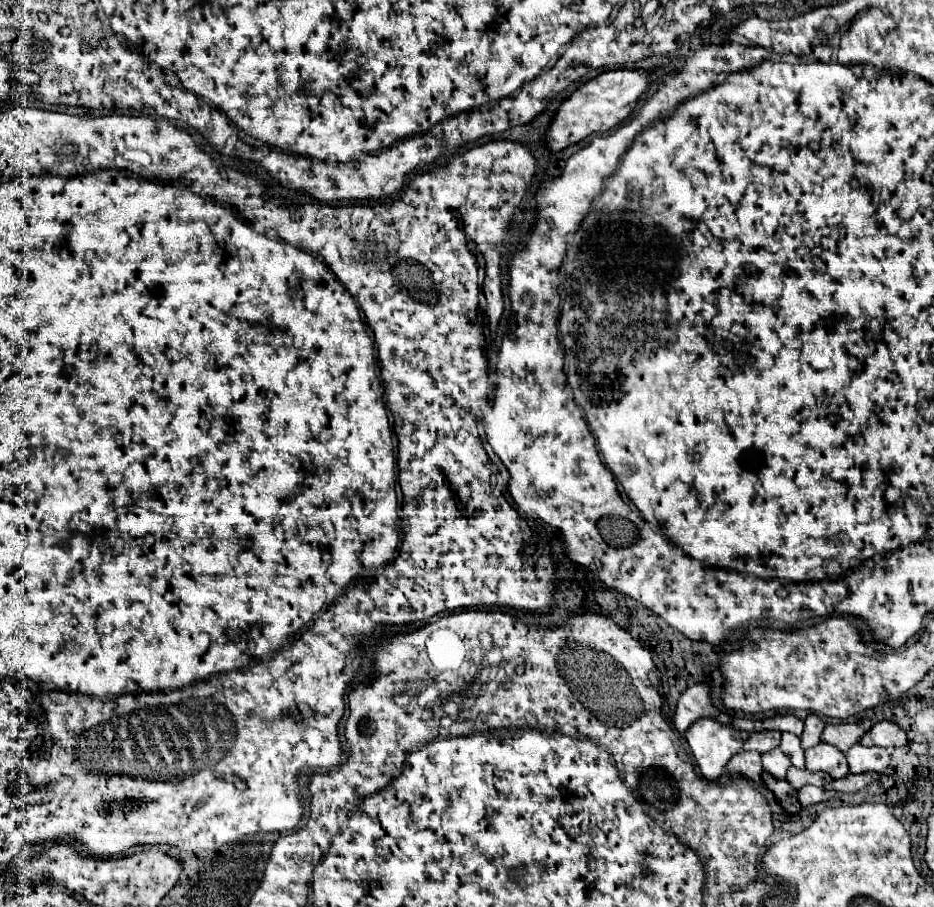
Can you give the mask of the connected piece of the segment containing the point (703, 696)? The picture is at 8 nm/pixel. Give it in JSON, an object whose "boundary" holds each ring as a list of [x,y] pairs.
{"boundary":[[[693,684],[681,692],[677,710],[673,716],[673,724],[679,732],[685,732],[699,718],[717,718],[719,720],[719,710],[713,708],[711,704],[707,684]]]}

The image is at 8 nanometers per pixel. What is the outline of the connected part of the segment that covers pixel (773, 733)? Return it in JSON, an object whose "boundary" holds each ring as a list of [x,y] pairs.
{"boundary":[[[767,730],[767,732],[751,732],[743,750],[755,750],[759,754],[765,754],[773,748],[779,746],[779,740],[781,740],[781,732],[777,730]]]}

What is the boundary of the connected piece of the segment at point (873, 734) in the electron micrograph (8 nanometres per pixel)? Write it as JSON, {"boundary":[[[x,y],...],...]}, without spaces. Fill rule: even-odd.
{"boundary":[[[877,722],[877,724],[873,724],[873,728],[867,734],[863,734],[863,738],[859,742],[863,746],[895,748],[895,746],[905,746],[907,736],[895,722]]]}

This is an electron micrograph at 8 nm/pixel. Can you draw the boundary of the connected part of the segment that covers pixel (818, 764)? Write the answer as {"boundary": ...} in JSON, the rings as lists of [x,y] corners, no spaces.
{"boundary":[[[823,742],[813,746],[811,750],[805,750],[805,764],[807,764],[807,770],[811,772],[821,770],[821,772],[827,772],[831,778],[843,778],[849,772],[845,754],[835,746],[823,744]]]}

